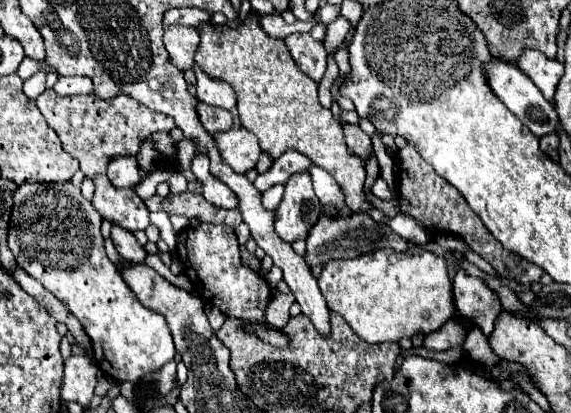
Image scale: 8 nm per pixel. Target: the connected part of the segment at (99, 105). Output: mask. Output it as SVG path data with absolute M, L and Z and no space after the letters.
M46 89L36 99L40 113L48 125L58 133L62 147L80 163L80 171L86 177L106 173L106 165L114 157L134 157L140 143L158 131L170 131L174 121L162 113L154 113L130 95L116 95L114 99L98 99L92 95L60 97L52 89Z

